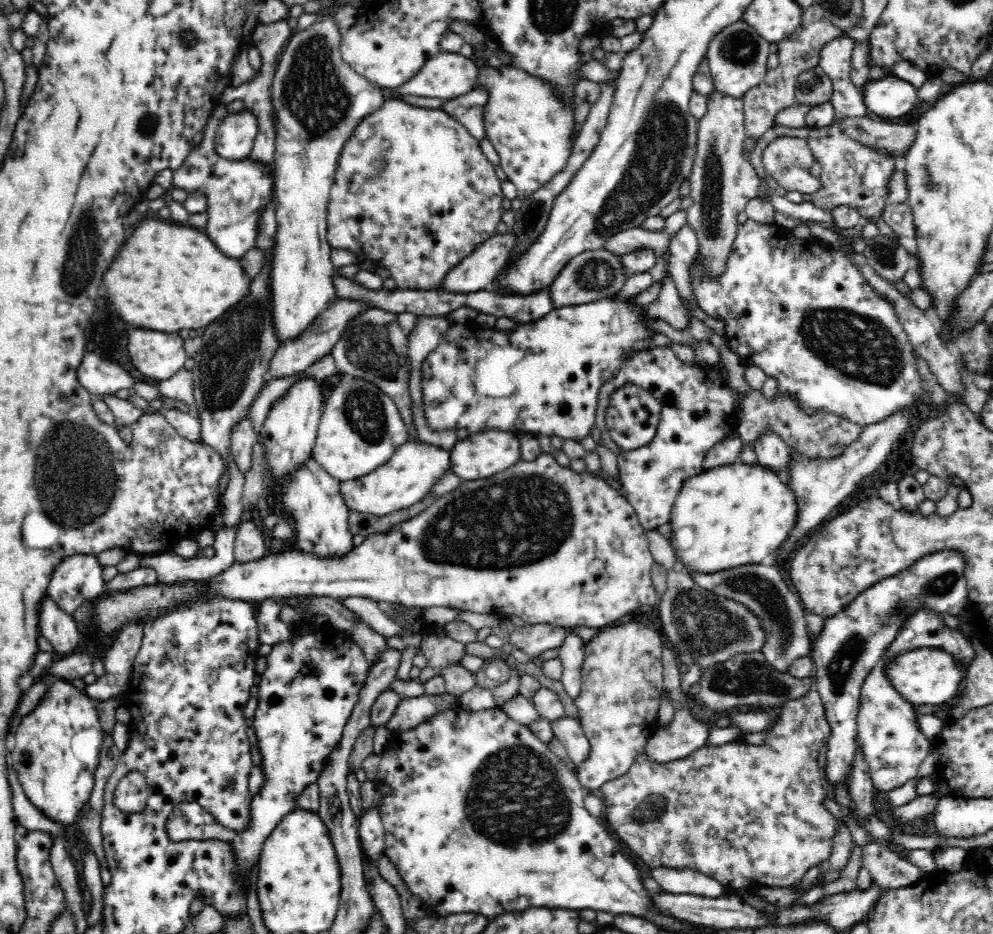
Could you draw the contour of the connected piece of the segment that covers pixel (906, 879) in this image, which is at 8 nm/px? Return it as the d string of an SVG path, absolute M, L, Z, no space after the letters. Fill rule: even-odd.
M870 843L862 847L862 852L863 867L880 888L902 888L924 879L919 866L902 859L887 846Z

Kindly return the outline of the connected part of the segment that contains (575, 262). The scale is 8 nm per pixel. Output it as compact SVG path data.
M604 249L581 252L572 257L568 264L557 274L549 286L552 303L556 309L594 303L614 296L624 288L624 284L632 275L627 272L621 261L622 255L615 255Z

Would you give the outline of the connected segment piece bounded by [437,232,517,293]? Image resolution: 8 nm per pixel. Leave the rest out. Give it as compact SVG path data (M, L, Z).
M510 232L503 236L497 233L461 260L460 264L448 270L437 290L472 293L489 289L516 244Z

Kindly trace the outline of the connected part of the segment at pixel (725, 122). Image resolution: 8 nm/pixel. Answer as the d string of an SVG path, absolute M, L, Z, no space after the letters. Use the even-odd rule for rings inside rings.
M712 90L706 100L706 112L697 119L697 152L689 177L694 204L688 208L687 222L698 236L699 255L707 260L709 274L720 274L740 226L736 217L750 200L758 200L761 182L750 161L743 157L746 135L742 100L717 90Z

